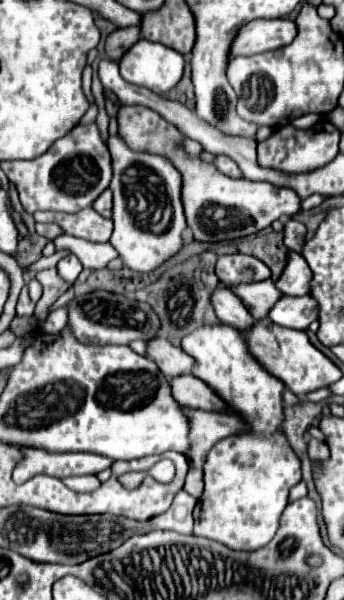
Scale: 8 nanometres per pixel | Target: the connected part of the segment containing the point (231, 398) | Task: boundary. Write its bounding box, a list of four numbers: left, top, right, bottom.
[183,326,301,550]

